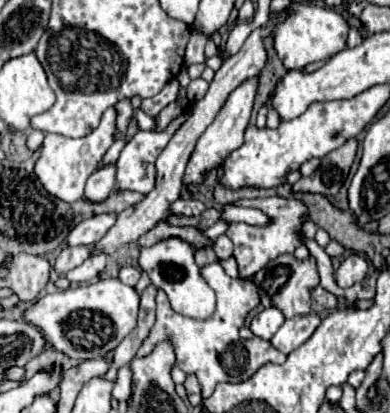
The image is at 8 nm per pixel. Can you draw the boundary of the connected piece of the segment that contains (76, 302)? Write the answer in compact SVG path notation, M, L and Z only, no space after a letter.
M100 279L96 283L82 283L82 285L70 287L66 291L40 295L38 301L34 301L24 311L22 319L30 321L32 325L38 325L46 333L46 339L54 345L54 349L66 353L68 357L72 357L72 359L94 359L94 357L102 357L108 351L116 349L118 343L134 329L136 317L138 317L138 303L140 303L140 297L132 287L124 285L118 279Z

